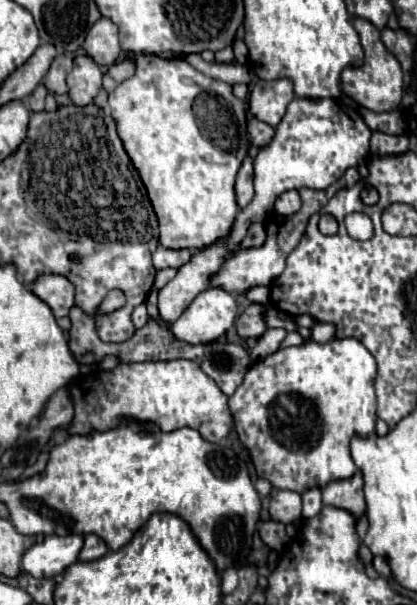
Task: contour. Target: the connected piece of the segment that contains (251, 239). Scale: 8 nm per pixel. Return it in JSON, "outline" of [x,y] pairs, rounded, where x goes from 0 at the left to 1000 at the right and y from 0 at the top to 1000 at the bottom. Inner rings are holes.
{"outline":[[[616,367],[616,370],[602,370],[602,374],[597,374],[592,390],[583,393],[578,407],[583,407],[583,410],[621,410],[621,407],[635,403],[635,393],[640,393],[640,383],[635,383],[631,370]]]}

